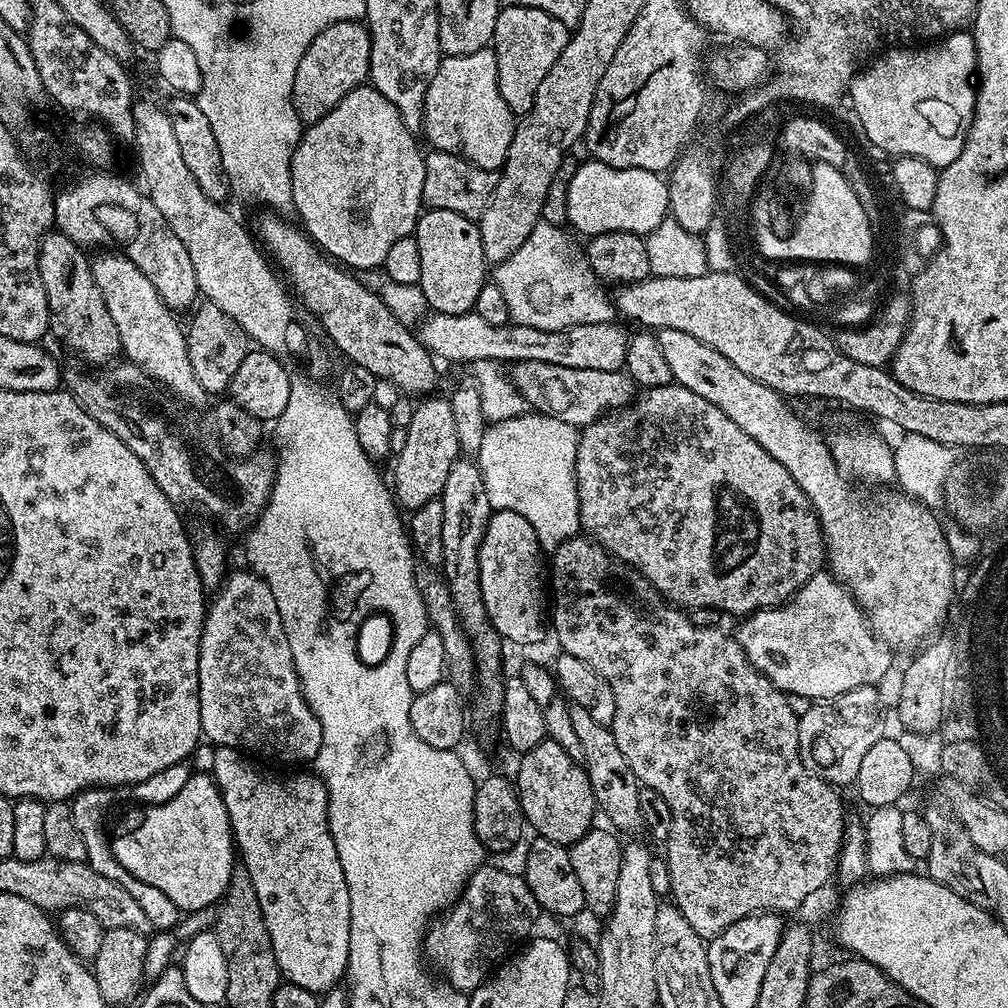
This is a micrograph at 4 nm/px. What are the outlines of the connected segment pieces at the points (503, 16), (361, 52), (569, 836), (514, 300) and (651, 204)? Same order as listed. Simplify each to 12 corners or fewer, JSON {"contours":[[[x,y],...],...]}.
{"contours":[[[501,7],[490,46],[519,118],[558,62],[569,28],[546,10]],[[359,20],[314,38],[294,74],[301,125],[326,118],[368,80]],[[545,739],[519,757],[527,827],[571,846],[593,828],[596,799],[573,757]],[[536,224],[495,265],[515,323],[607,324],[613,301],[587,251]],[[588,158],[568,183],[584,238],[645,237],[669,219],[668,183]]]}

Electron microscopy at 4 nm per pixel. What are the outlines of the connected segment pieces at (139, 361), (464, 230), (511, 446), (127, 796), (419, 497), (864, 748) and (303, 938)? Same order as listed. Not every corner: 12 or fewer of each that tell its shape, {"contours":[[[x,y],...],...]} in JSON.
{"contours":[[[116,250],[92,260],[127,363],[196,406],[188,337]],[[427,209],[414,233],[432,312],[473,311],[490,266],[477,221]],[[532,410],[489,423],[493,510],[541,549],[581,531],[577,425]],[[175,764],[123,788],[85,789],[70,801],[87,864],[118,882],[156,930],[181,910],[114,858],[104,808],[170,802],[193,775]],[[450,399],[416,404],[390,488],[411,510],[437,499],[460,455]],[[875,684],[799,713],[800,757],[851,785],[880,732]],[[217,747],[287,983],[345,979],[350,890],[315,771]]]}

